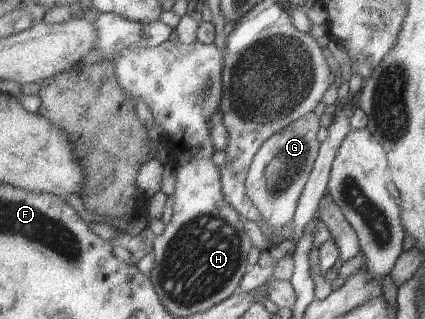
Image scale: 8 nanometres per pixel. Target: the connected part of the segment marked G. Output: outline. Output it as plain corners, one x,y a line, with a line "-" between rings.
310,111
271,134
260,145
252,157
245,180
245,193
256,208
256,219
266,221
273,227
282,227
291,220
319,151
316,139
318,128
319,117

